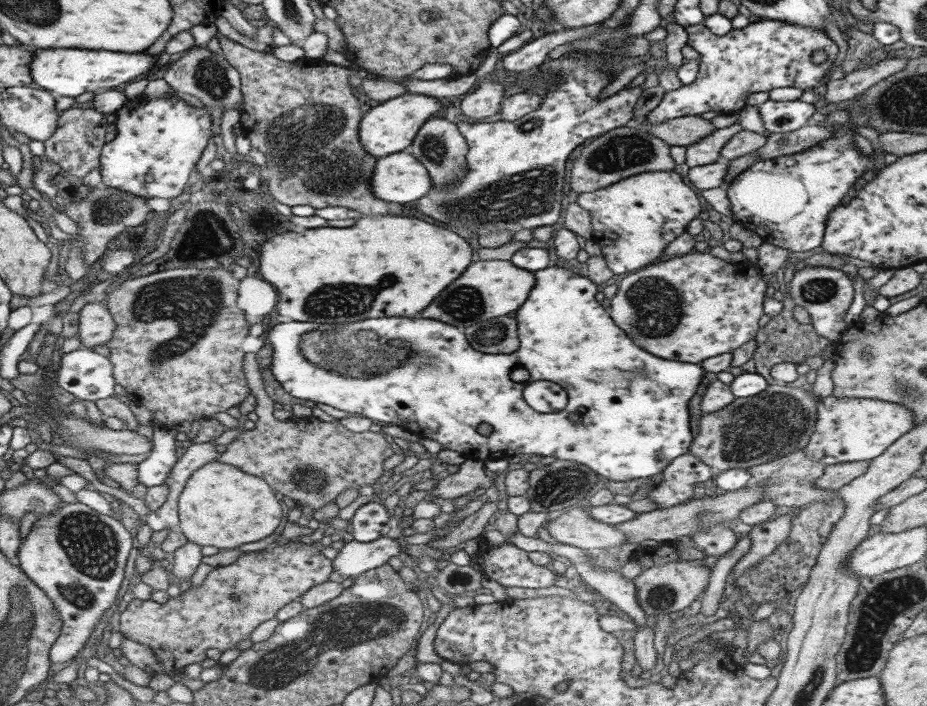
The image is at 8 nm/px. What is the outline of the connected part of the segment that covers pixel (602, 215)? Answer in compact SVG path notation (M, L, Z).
M651 171L644 172L638 175L630 176L629 178L620 180L611 184L610 186L606 186L604 188L600 188L598 190L594 190L592 192L584 192L580 194L578 198L577 204L583 209L586 210L590 214L590 218L592 218L592 240L600 246L603 254L603 258L607 263L607 268L614 275L624 275L626 273L632 273L633 271L637 271L639 269L645 268L649 263L659 262L659 259L662 256L662 252L668 248L668 244L673 242L674 239L678 238L682 233L686 233L687 226L698 216L699 213L702 212L702 206L700 206L700 200L698 200L698 194L686 186L682 178L675 172L665 172L665 171Z

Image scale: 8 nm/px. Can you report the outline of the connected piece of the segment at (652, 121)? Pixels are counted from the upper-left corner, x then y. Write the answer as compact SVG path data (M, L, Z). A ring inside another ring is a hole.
M760 19L746 28L732 29L724 36L712 34L703 23L687 26L685 30L687 44L700 54L698 76L694 82L683 84L676 91L666 91L658 106L645 117L644 125L658 125L703 112L735 113L747 105L747 97L754 92L786 87L810 90L838 56L838 44L826 32L788 24L784 20ZM819 49L827 52L829 57L823 63L815 64L812 55Z

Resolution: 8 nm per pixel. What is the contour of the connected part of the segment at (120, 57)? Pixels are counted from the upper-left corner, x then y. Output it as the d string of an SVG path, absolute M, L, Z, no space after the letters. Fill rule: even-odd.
M58 48L58 50L34 50L34 58L30 64L32 81L44 91L59 96L80 96L86 92L98 90L112 90L122 84L129 84L148 76L156 66L158 58L150 54L126 54L126 52L94 52L94 50L72 50L72 48Z

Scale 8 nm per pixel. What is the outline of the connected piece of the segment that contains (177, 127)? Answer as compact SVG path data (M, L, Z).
M144 94L136 98L128 99L120 106L120 110L115 112L116 120L114 126L117 129L117 136L112 140L112 142L106 144L102 153L100 154L100 175L101 183L108 188L116 188L117 190L122 191L123 193L132 193L138 197L146 197L146 199L151 198L165 198L165 199L174 199L178 196L186 196L186 189L188 184L189 177L196 170L196 164L200 160L201 155L204 153L204 148L208 145L208 139L213 137L211 131L211 115L208 114L204 107L194 107L189 105L184 100L178 98L177 96L172 96L172 98L154 98L145 97Z

